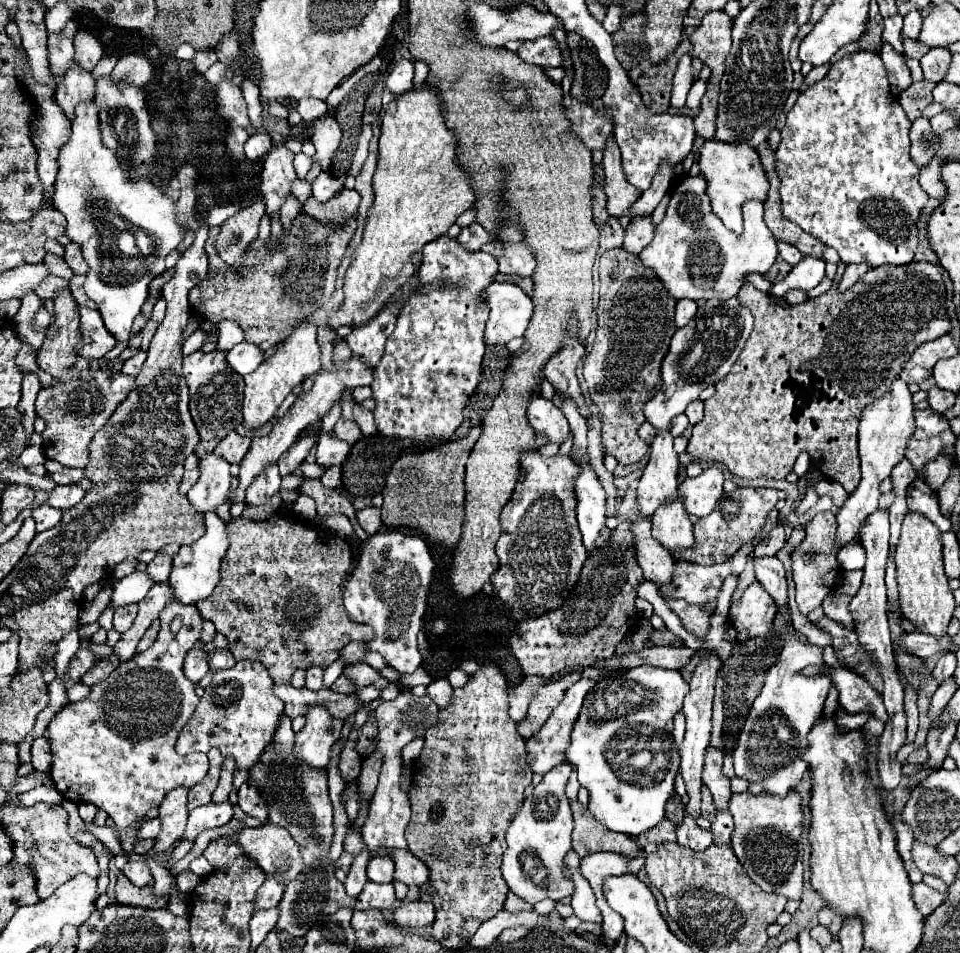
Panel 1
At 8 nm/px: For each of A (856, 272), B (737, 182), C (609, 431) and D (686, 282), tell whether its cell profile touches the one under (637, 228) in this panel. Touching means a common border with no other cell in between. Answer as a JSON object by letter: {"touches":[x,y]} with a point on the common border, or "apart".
{"A":"apart","B":"apart","C":{"touches":[629,251]},"D":{"touches":[649,242]}}

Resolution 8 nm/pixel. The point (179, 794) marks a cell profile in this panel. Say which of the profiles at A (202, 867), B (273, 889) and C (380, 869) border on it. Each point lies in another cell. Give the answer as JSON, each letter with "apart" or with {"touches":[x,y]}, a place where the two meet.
{"A":"apart","B":"apart","C":"apart"}

